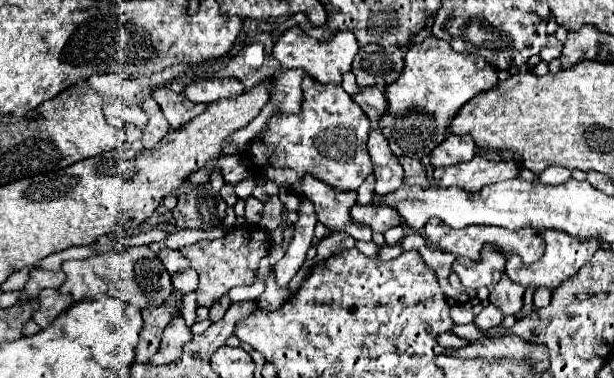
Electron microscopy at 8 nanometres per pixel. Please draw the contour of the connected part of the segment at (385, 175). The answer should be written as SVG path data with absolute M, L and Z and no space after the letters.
M378 129L370 131L368 151L370 151L372 163L374 163L376 193L378 195L394 193L404 181L404 171L402 171L402 167L398 163L398 157L390 151L384 135L378 133Z

